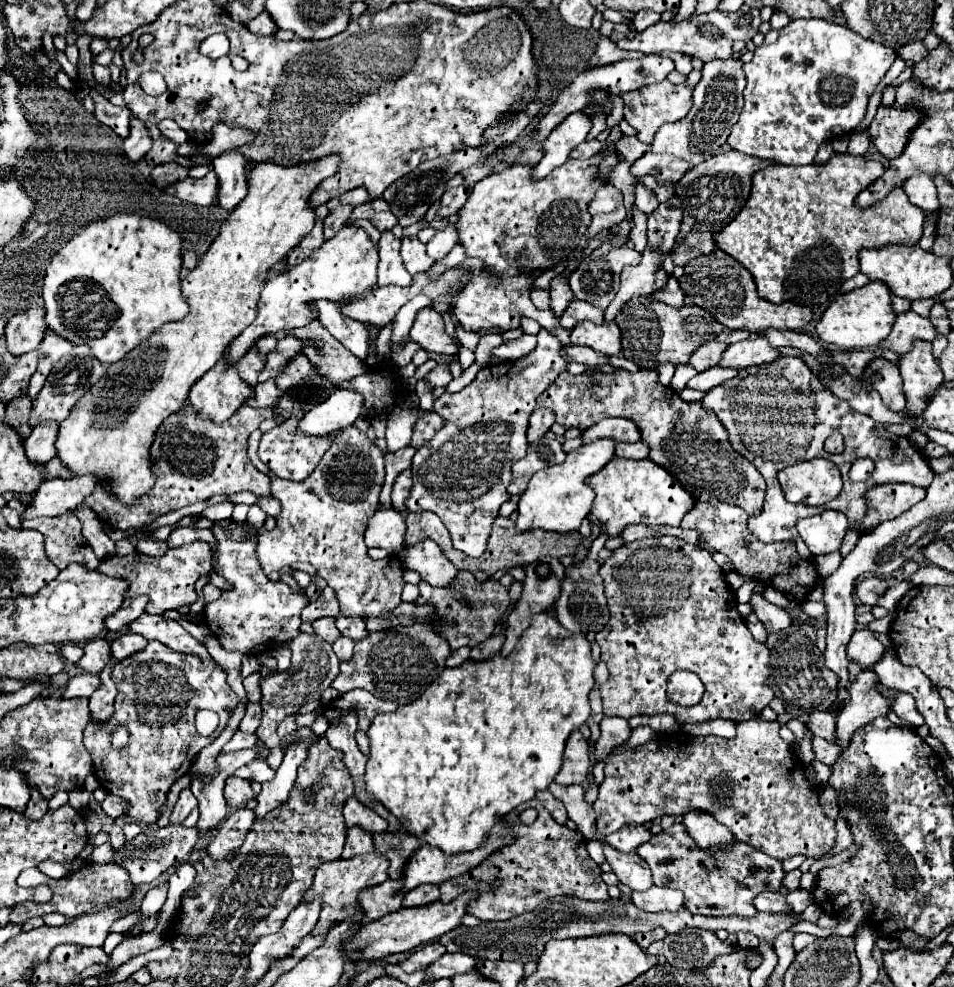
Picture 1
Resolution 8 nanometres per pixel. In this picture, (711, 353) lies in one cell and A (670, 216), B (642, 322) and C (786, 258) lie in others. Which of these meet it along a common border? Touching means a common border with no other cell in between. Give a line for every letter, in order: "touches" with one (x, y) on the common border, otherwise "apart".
A: apart
B: touches (700, 346)
C: apart

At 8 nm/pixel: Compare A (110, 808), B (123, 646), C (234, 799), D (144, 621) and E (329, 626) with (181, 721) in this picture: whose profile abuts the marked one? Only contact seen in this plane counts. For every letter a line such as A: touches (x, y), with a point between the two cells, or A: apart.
A: touches (122, 798)
B: touches (133, 652)
C: apart
D: touches (179, 651)
E: apart

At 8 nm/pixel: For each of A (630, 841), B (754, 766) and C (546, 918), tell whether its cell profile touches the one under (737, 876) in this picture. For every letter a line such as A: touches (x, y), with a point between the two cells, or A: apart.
A: touches (644, 842)
B: touches (758, 849)
C: touches (720, 916)

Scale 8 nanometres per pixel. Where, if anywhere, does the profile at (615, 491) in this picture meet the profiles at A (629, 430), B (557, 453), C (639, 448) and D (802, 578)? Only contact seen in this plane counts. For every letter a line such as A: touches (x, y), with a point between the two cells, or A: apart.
A: apart
B: apart
C: touches (630, 458)
D: touches (679, 481)

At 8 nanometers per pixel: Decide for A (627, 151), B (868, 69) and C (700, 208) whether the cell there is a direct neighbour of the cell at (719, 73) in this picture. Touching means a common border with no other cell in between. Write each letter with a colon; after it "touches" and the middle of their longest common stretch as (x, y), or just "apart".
A: touches (643, 154)
B: touches (743, 102)
C: touches (694, 166)

